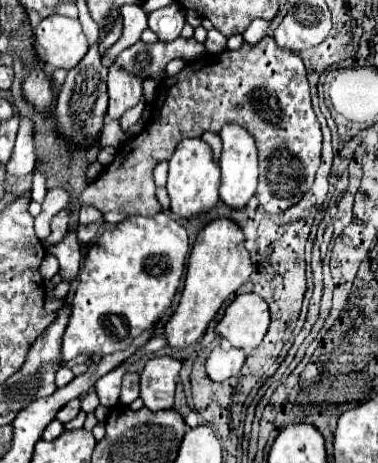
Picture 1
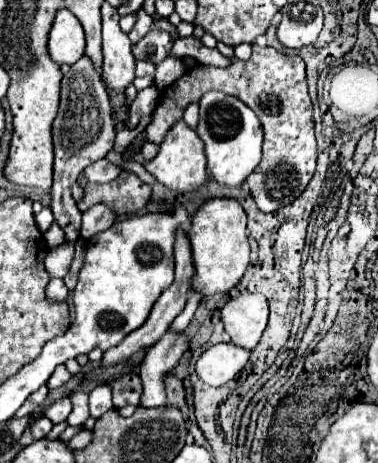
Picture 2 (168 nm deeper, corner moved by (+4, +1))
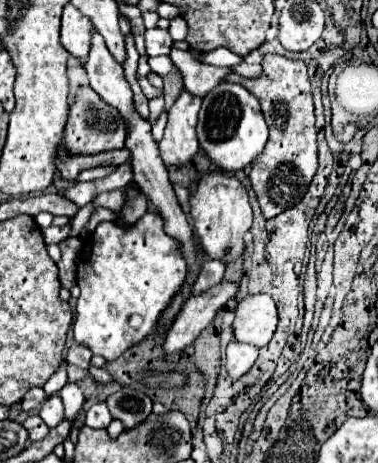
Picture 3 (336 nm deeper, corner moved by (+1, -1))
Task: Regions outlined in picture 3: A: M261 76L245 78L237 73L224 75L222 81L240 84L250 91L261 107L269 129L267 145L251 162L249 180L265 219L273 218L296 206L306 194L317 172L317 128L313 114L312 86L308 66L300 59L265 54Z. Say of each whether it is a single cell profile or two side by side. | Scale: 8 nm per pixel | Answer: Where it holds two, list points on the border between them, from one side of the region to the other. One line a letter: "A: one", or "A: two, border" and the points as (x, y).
A: one

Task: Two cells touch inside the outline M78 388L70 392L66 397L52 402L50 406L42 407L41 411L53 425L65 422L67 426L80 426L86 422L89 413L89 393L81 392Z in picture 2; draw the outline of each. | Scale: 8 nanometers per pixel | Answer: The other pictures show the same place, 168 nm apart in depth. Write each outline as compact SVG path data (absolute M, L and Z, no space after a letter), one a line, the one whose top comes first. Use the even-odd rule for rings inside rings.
M78 388L74 392L70 392L66 397L70 399L72 404L72 411L68 415L67 426L80 426L86 422L86 419L90 416L89 413L89 393L85 389L85 392L81 392L83 389Z
M63 397L56 402L52 402L50 406L42 407L41 411L53 425L61 424L67 421L68 415L72 411L72 404L68 397Z

